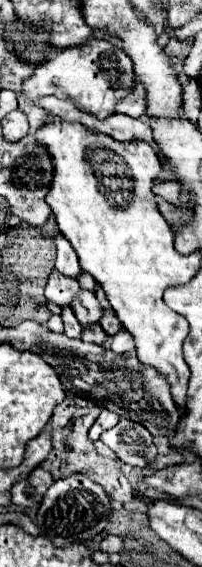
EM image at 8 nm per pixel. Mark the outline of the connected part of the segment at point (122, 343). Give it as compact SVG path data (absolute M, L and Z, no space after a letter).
M127 329L117 331L117 333L111 337L111 351L113 351L113 353L125 353L125 351L129 351L129 349L133 349L133 337L131 337L131 333L129 333Z

